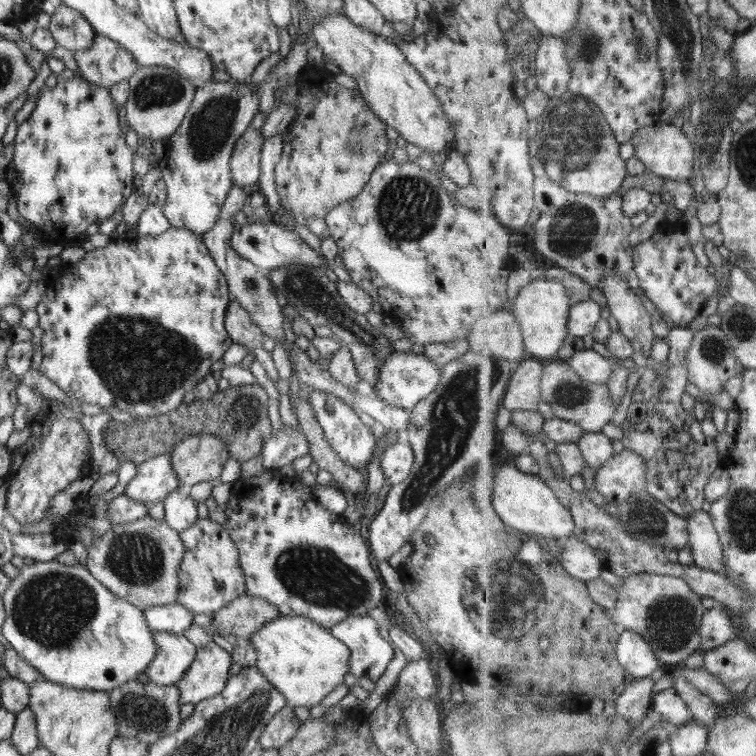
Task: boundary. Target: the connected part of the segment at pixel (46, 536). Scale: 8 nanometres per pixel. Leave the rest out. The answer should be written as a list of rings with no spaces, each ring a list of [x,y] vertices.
[[[51,532],[20,534],[13,536],[12,542],[23,558],[32,558],[35,562],[53,561],[67,550],[65,543],[58,541]]]

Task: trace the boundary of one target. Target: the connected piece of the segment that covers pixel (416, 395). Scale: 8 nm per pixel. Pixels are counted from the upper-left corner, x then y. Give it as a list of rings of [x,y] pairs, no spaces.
[[[394,352],[377,368],[379,382],[372,386],[374,394],[382,398],[388,406],[398,406],[404,410],[413,410],[420,400],[434,392],[441,379],[441,368],[424,353]]]

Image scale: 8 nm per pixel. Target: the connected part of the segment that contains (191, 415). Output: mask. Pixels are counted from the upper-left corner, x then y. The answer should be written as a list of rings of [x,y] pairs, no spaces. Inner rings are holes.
[[[232,383],[227,390],[219,390],[210,399],[196,398],[190,404],[182,404],[172,412],[174,426],[194,426],[186,428],[190,432],[202,432],[202,435],[210,434],[219,437],[226,445],[229,458],[237,459],[239,463],[251,461],[261,453],[264,443],[272,434],[272,426],[268,414],[268,394],[259,383],[250,383],[240,386]],[[182,420],[182,422],[180,422]]]

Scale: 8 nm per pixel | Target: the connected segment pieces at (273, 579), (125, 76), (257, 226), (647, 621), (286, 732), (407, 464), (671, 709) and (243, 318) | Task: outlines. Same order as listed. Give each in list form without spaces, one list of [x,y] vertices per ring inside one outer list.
[[[264,470],[261,476],[250,476],[250,478],[244,478],[244,480],[240,478],[240,480],[233,482],[229,504],[226,505],[225,511],[223,509],[220,510],[218,516],[223,522],[224,530],[228,532],[234,545],[239,550],[240,566],[245,574],[245,594],[262,597],[271,605],[276,606],[282,616],[291,617],[294,615],[302,615],[316,622],[316,624],[329,629],[346,617],[366,615],[368,610],[377,607],[382,600],[384,594],[382,580],[378,579],[376,570],[374,570],[372,564],[369,563],[368,548],[366,548],[366,544],[364,540],[362,540],[358,529],[348,524],[342,514],[324,510],[324,508],[317,503],[315,495],[313,494],[313,488],[304,485],[298,476],[290,478],[288,476],[282,476],[281,473],[277,471]]]
[[[102,34],[94,37],[94,44],[88,51],[74,53],[77,68],[82,78],[92,85],[107,89],[120,81],[128,81],[140,66],[126,49]]]
[[[252,219],[250,225],[235,227],[231,236],[231,245],[234,250],[240,253],[240,256],[246,257],[246,260],[253,262],[263,273],[268,273],[275,268],[282,268],[289,264],[303,264],[304,266],[320,267],[328,264],[324,254],[314,251],[298,234],[287,231],[268,222],[261,222]]]
[[[643,572],[627,577],[627,582],[618,586],[622,599],[612,617],[626,629],[642,633],[665,662],[675,664],[686,662],[694,652],[703,649],[703,626],[709,611],[702,600],[703,594],[688,584],[684,577]]]
[[[286,705],[264,727],[259,743],[264,749],[276,748],[278,745],[286,746],[286,743],[290,742],[298,732],[299,725],[293,707]]]
[[[406,438],[391,440],[380,462],[385,483],[393,486],[407,478],[414,465],[414,453]]]
[[[676,688],[664,690],[655,695],[654,709],[666,718],[671,726],[685,725],[694,721],[692,709],[688,701]]]
[[[230,294],[225,327],[234,343],[242,344],[248,351],[259,352],[262,349],[263,335],[250,318],[247,310]]]

